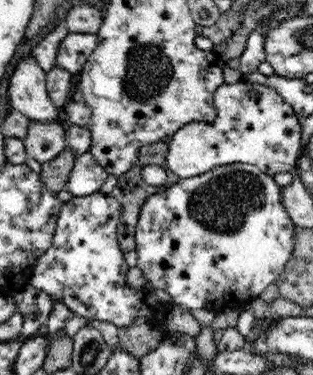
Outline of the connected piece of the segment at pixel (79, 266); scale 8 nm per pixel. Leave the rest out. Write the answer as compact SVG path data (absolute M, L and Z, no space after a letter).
M95 193L81 197L73 196L61 205L56 224L53 245L37 260L30 277L30 284L48 293L54 302L64 303L75 316L85 319L107 321L117 327L129 327L138 320L151 317L155 323L169 312L170 306L157 300L147 287L133 288L125 282L127 271L131 267L125 262L125 252L121 251L117 241L117 225L121 217L121 204L110 194Z

